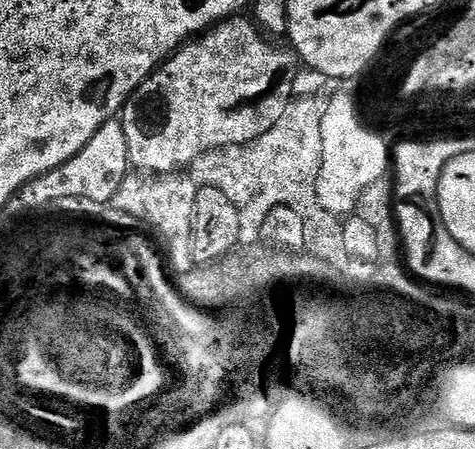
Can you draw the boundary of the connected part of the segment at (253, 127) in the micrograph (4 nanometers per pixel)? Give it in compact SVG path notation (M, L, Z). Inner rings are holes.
M248 16L225 18L223 22L216 23L216 25L203 36L185 42L175 54L167 58L165 62L134 91L128 103L124 106L122 121L124 131L126 132L126 148L128 149L129 163L131 163L135 169L136 166L140 169L137 171L147 172L152 176L172 176L177 172L187 171L193 162L198 161L204 154L209 154L212 150L224 150L227 146L232 145L247 146L249 142L257 140L258 137L273 130L282 120L286 108L292 103L292 99L296 93L296 75L302 66L300 59L296 57L295 50L289 48L287 45L284 45L285 47L280 45L284 44L277 44L275 41L265 37L258 29L255 21Z

